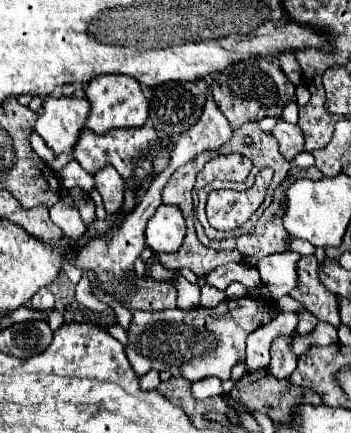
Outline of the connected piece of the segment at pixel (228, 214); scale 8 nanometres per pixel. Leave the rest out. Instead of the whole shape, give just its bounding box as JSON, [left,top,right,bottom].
[206,169,272,231]

